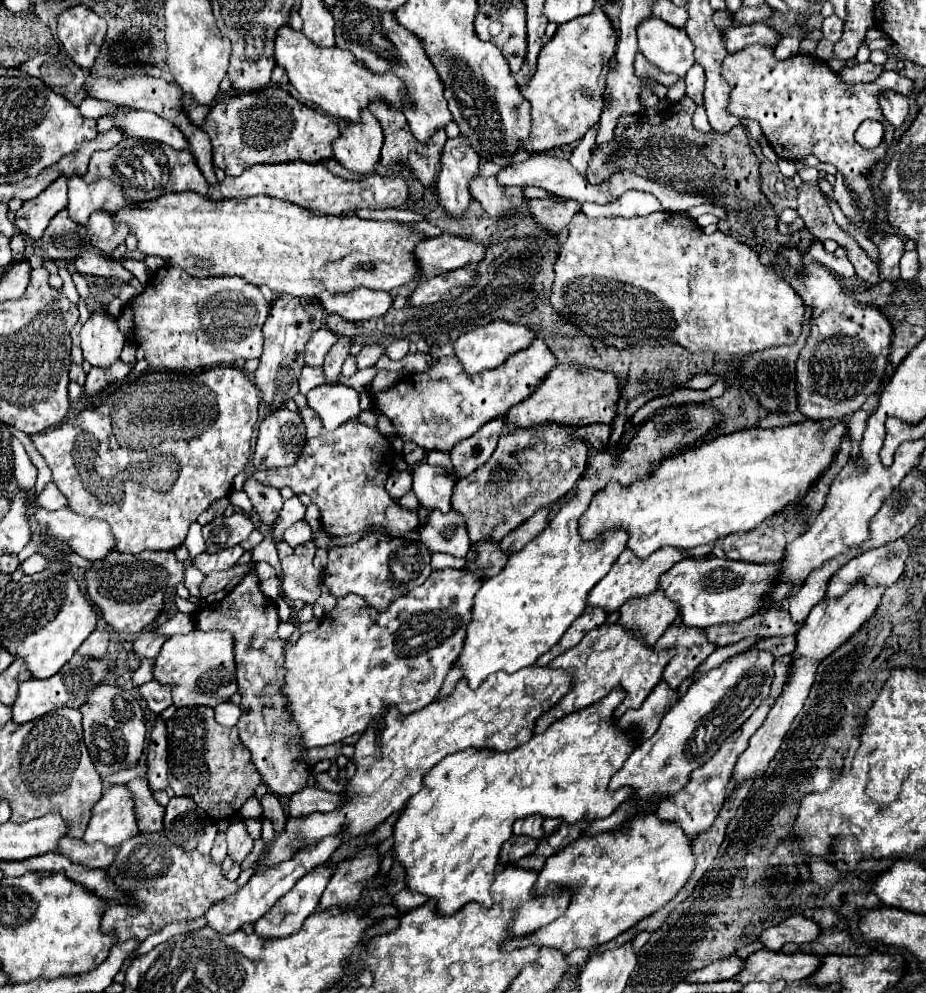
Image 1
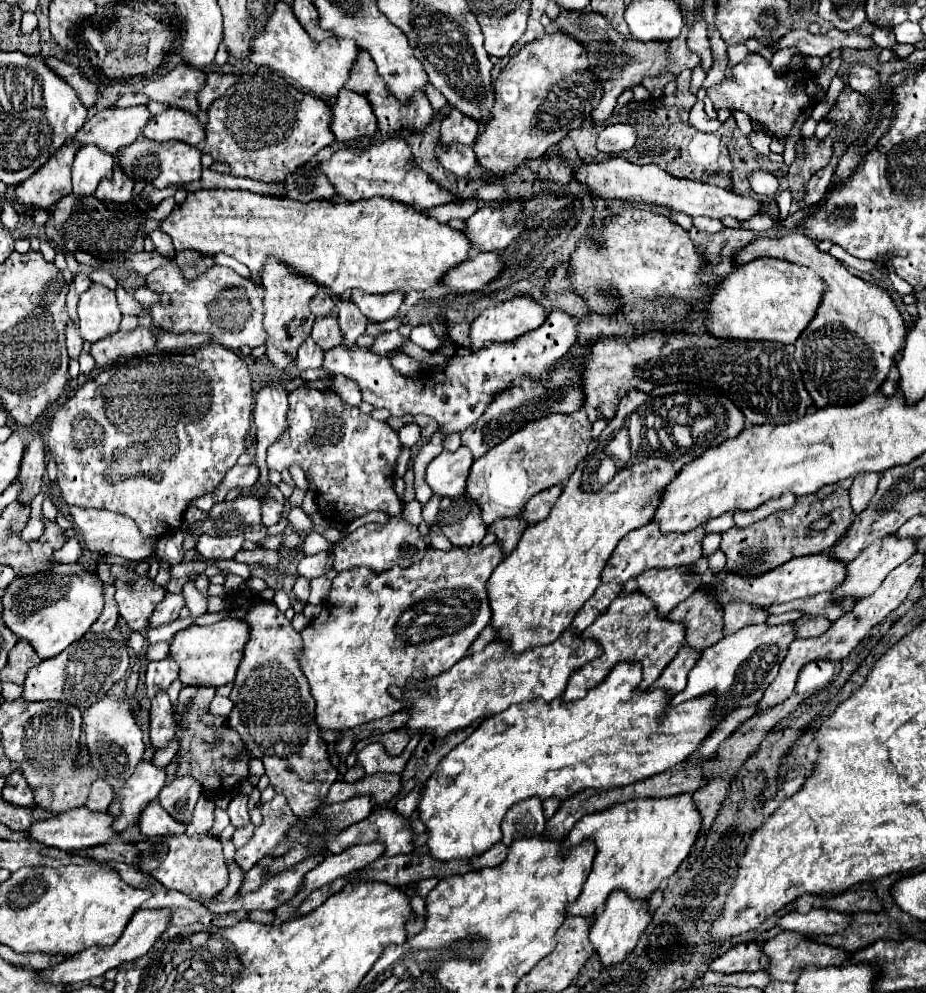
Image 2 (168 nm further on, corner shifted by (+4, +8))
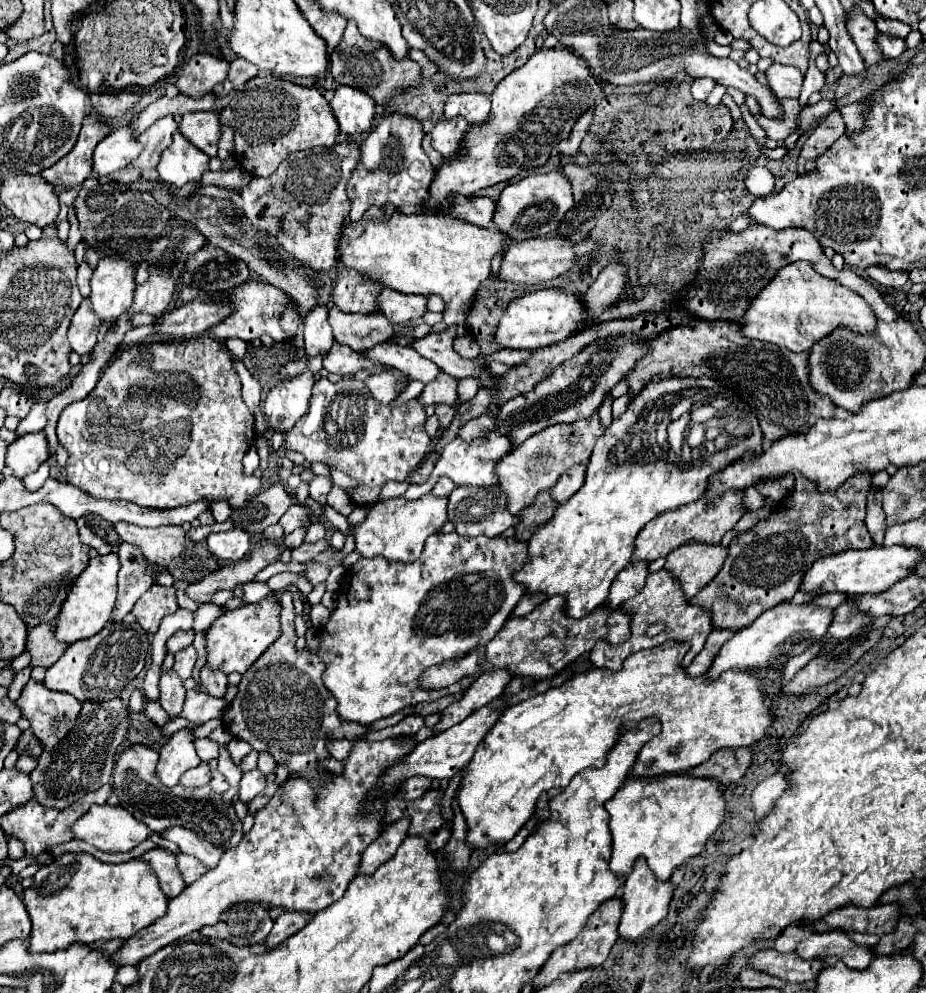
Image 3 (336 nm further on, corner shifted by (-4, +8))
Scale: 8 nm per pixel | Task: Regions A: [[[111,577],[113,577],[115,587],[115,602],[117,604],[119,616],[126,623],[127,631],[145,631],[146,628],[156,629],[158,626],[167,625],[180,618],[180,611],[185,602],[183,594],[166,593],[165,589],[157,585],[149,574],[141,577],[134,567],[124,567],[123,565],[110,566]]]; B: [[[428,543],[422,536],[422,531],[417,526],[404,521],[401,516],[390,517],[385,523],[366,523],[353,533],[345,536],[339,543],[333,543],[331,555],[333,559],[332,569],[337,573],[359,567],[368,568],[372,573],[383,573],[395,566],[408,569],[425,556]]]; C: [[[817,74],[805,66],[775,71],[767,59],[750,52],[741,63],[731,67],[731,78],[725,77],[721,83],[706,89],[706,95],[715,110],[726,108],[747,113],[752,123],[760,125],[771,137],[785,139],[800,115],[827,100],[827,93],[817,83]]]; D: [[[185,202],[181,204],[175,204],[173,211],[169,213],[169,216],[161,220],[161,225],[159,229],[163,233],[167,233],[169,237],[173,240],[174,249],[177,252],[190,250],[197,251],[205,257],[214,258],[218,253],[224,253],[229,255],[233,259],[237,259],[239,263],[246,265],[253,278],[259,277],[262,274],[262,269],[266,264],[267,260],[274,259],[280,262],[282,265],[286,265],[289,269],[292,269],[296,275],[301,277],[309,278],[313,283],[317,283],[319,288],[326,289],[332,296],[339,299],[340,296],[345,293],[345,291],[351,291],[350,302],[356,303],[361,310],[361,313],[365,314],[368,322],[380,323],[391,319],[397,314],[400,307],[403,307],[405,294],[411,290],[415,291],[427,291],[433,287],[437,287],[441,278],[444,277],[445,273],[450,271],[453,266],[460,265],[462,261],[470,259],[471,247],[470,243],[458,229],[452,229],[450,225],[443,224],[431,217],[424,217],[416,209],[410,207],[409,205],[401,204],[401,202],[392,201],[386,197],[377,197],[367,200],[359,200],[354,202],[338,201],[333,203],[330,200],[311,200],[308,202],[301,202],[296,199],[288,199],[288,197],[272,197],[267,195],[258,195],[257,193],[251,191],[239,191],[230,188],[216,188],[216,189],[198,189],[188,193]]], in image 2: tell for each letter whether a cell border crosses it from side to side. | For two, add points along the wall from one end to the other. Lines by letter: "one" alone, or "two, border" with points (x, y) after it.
A: two, border (166, 593), (150, 614), (148, 627)
B: one
C: one
D: two, border (350, 290), (359, 289), (369, 293), (389, 291), (402, 291), (405, 293)

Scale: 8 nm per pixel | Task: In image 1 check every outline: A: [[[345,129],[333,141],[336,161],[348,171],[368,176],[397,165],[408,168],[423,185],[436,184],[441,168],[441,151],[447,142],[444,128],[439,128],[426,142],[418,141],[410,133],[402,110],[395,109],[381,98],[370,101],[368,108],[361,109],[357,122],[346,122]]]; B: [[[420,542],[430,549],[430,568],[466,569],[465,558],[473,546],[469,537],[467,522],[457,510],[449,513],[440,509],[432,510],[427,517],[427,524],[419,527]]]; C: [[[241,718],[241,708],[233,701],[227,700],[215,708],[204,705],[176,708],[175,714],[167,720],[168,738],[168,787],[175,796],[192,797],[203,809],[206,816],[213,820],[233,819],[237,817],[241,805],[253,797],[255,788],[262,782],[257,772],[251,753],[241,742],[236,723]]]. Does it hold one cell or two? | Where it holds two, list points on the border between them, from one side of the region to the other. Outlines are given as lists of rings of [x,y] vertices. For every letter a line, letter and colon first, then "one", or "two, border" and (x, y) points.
A: two, border (368, 108), (382, 130), (383, 144), (380, 148), (379, 156), (379, 165), (381, 167)
B: two, border (431, 553), (437, 551), (464, 558)
C: two, border (214, 708), (214, 717), (219, 723), (224, 726), (235, 726)

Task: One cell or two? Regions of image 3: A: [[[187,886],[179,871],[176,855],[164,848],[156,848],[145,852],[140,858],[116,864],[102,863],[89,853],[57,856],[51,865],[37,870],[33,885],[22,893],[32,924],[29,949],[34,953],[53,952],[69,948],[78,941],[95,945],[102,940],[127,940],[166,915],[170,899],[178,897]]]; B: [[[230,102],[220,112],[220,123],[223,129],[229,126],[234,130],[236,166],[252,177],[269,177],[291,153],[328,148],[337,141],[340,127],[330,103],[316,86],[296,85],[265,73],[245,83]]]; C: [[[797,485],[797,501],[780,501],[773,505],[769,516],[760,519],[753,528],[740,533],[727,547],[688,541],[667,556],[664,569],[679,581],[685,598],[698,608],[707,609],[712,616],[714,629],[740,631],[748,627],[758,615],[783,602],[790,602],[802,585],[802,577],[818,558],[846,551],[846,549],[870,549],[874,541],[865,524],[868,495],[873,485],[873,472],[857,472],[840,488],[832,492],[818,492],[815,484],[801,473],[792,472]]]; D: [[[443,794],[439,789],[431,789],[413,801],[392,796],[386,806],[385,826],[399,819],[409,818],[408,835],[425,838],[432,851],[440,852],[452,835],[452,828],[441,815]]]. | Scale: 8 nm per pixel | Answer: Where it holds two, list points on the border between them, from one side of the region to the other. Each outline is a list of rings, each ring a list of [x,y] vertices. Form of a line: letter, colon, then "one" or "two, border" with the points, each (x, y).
A: two, border (140, 859), (154, 872), (160, 888), (170, 898)
B: one
C: two, border (728, 549), (721, 568), (716, 575), (689, 599)
D: one

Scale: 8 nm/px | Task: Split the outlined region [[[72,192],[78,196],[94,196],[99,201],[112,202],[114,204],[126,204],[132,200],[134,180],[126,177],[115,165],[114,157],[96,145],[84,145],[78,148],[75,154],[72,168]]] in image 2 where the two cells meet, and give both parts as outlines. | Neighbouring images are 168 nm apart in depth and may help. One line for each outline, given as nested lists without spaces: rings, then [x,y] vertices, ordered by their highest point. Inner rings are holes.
[[[84,145],[78,148],[72,168],[72,192],[78,196],[94,196],[102,180],[113,178],[114,157],[96,145]]]
[[[114,166],[113,178],[102,180],[95,190],[94,197],[99,201],[126,204],[132,200],[134,180],[126,177],[118,166]]]

